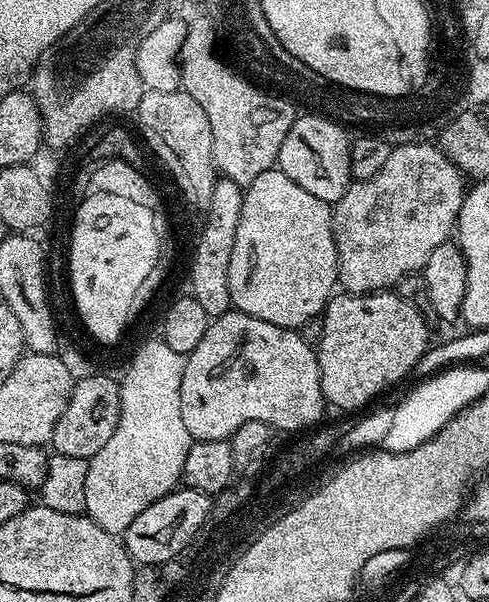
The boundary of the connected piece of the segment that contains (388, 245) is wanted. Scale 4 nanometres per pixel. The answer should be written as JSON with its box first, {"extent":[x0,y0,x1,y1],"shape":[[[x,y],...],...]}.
{"extent":[332,143,466,294],"shape":[[[402,143],[390,147],[383,170],[379,170],[375,178],[353,180],[343,198],[332,205],[340,287],[349,294],[384,292],[396,286],[404,276],[420,273],[435,246],[446,243],[454,235],[466,191],[466,181],[433,149],[405,148]]]}

